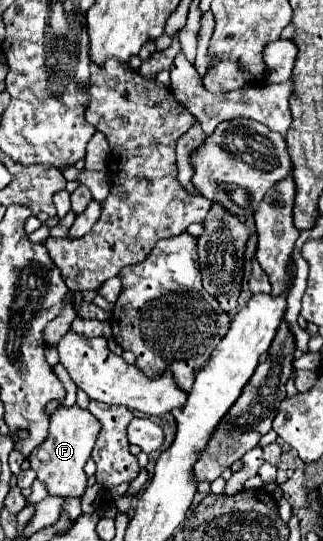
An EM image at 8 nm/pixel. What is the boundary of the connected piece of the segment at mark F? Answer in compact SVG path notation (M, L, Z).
M60 404L60 408L56 408L56 412L52 412L50 416L48 438L44 440L44 444L40 444L40 448L32 450L32 456L28 456L32 468L36 470L38 478L46 482L50 494L66 498L62 510L66 510L72 520L80 516L80 496L84 494L88 480L84 474L84 464L92 454L98 434L100 434L100 420L96 420L92 412L82 410L78 404L70 408Z

